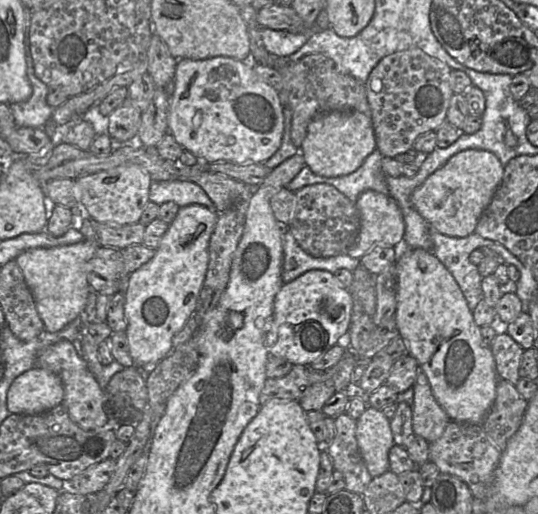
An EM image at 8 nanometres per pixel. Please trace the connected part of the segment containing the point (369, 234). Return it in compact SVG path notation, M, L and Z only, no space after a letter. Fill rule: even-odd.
M366 190L359 195L355 206L360 228L356 241L346 252L350 257L360 259L377 245L403 246L403 215L392 197Z

